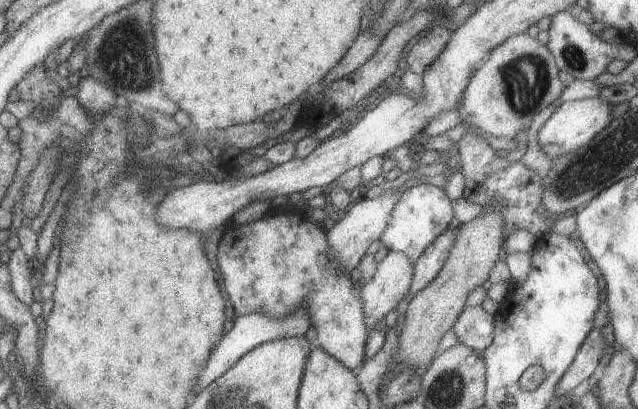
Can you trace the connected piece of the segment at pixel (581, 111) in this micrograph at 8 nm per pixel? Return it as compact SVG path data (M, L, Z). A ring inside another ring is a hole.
M600 96L594 98L562 101L557 110L543 124L537 134L541 150L550 158L562 157L586 145L598 132L601 132L612 120L611 104Z

